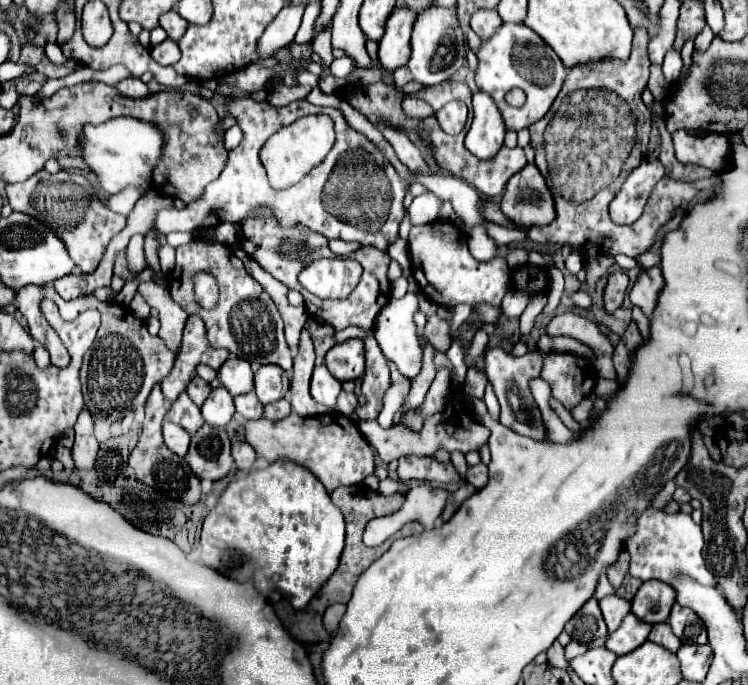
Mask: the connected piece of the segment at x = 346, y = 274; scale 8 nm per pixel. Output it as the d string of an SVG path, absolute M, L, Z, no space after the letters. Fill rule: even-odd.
M320 259L300 273L300 283L322 299L346 299L358 285L362 267L352 259Z

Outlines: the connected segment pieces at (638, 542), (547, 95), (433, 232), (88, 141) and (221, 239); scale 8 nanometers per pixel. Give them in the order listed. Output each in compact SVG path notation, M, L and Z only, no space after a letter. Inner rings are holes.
M648 509L636 519L636 533L626 541L626 551L630 553L630 575L642 581L660 579L660 581L674 581L678 575L686 575L702 585L716 587L716 579L704 567L702 559L702 529L692 521L686 513L664 513L656 509Z
M504 23L498 29L498 33L490 37L490 41L482 43L476 55L480 61L478 71L476 71L476 85L480 91L488 93L498 105L506 123L506 131L518 133L522 129L528 129L538 119L542 119L548 113L550 105L554 103L566 77L566 67L562 65L560 57L546 45L546 41L542 41L532 29L528 29L522 23L520 25ZM514 87L520 87L526 93L528 105L510 107L504 101L504 95Z
M434 221L422 227L412 227L408 237L410 259L412 259L412 275L420 287L420 291L430 297L436 305L456 307L458 303L490 303L500 307L502 297L510 289L510 267L504 257L492 257L488 261L476 261L470 251L464 233L452 225Z
M116 117L100 125L84 125L82 129L82 159L96 175L100 187L116 195L126 187L140 191L152 189L152 171L162 159L164 151L164 133L152 123L134 119L134 117Z
M222 222L216 228L216 241L222 244L233 245L240 238L240 226L238 223Z

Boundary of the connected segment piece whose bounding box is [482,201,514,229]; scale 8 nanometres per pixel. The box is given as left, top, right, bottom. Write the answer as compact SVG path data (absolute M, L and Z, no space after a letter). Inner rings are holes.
M484 201L482 213L484 213L484 217L486 217L488 221L494 221L494 223L498 223L498 225L504 225L504 227L514 229L514 223L502 213L500 205L496 205L496 203L492 203L492 201Z

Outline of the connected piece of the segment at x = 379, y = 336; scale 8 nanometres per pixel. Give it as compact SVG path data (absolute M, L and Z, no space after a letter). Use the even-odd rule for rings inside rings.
M408 291L400 299L390 299L388 305L380 311L376 325L374 325L374 339L378 341L382 353L396 363L398 371L410 379L414 379L420 373L422 367L422 347L418 343L418 333L416 333L416 323L414 323L414 313L418 311L418 291Z

